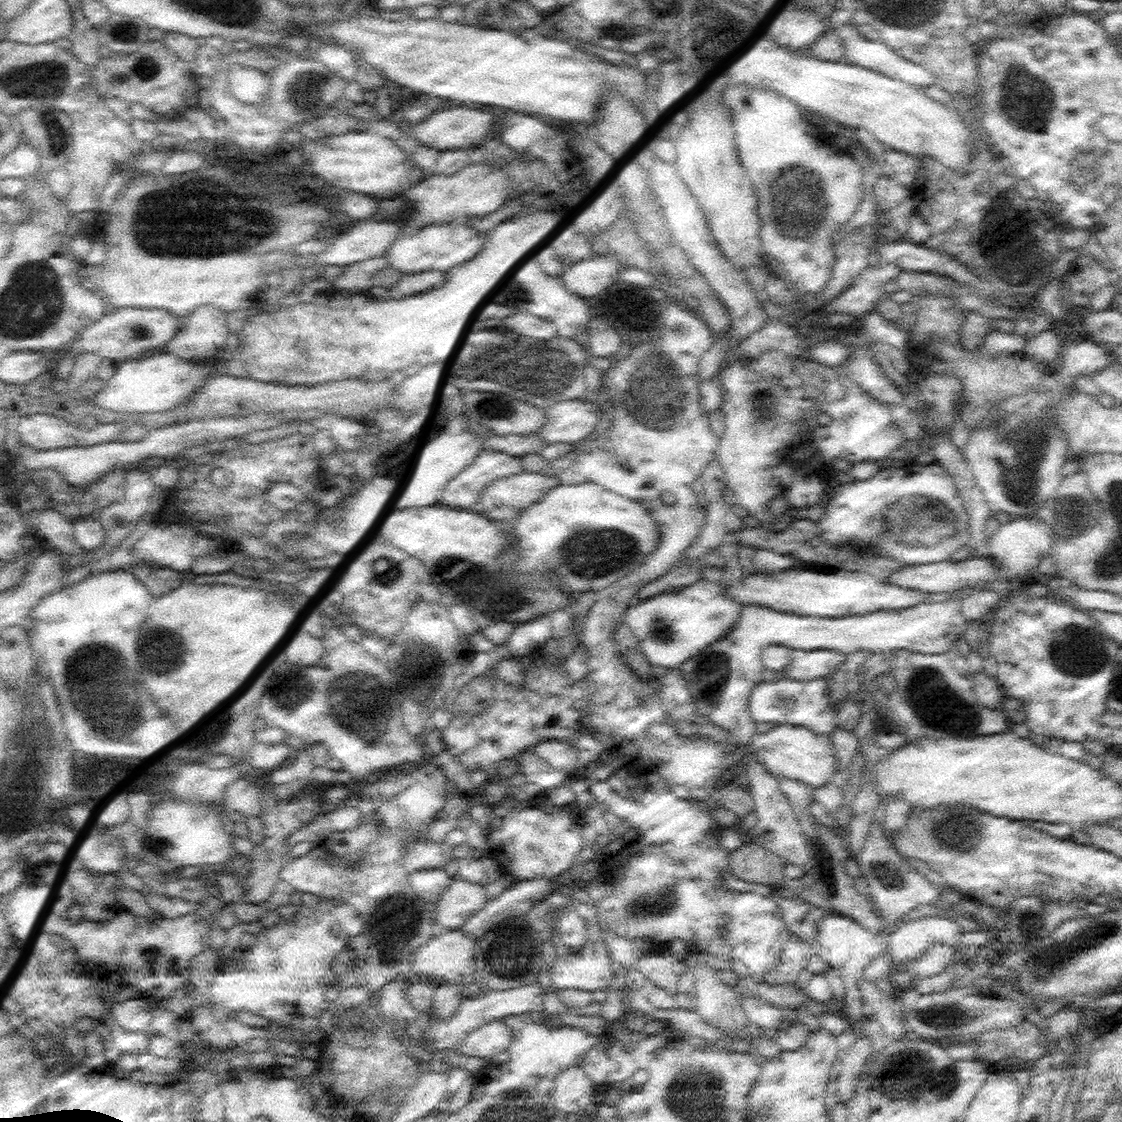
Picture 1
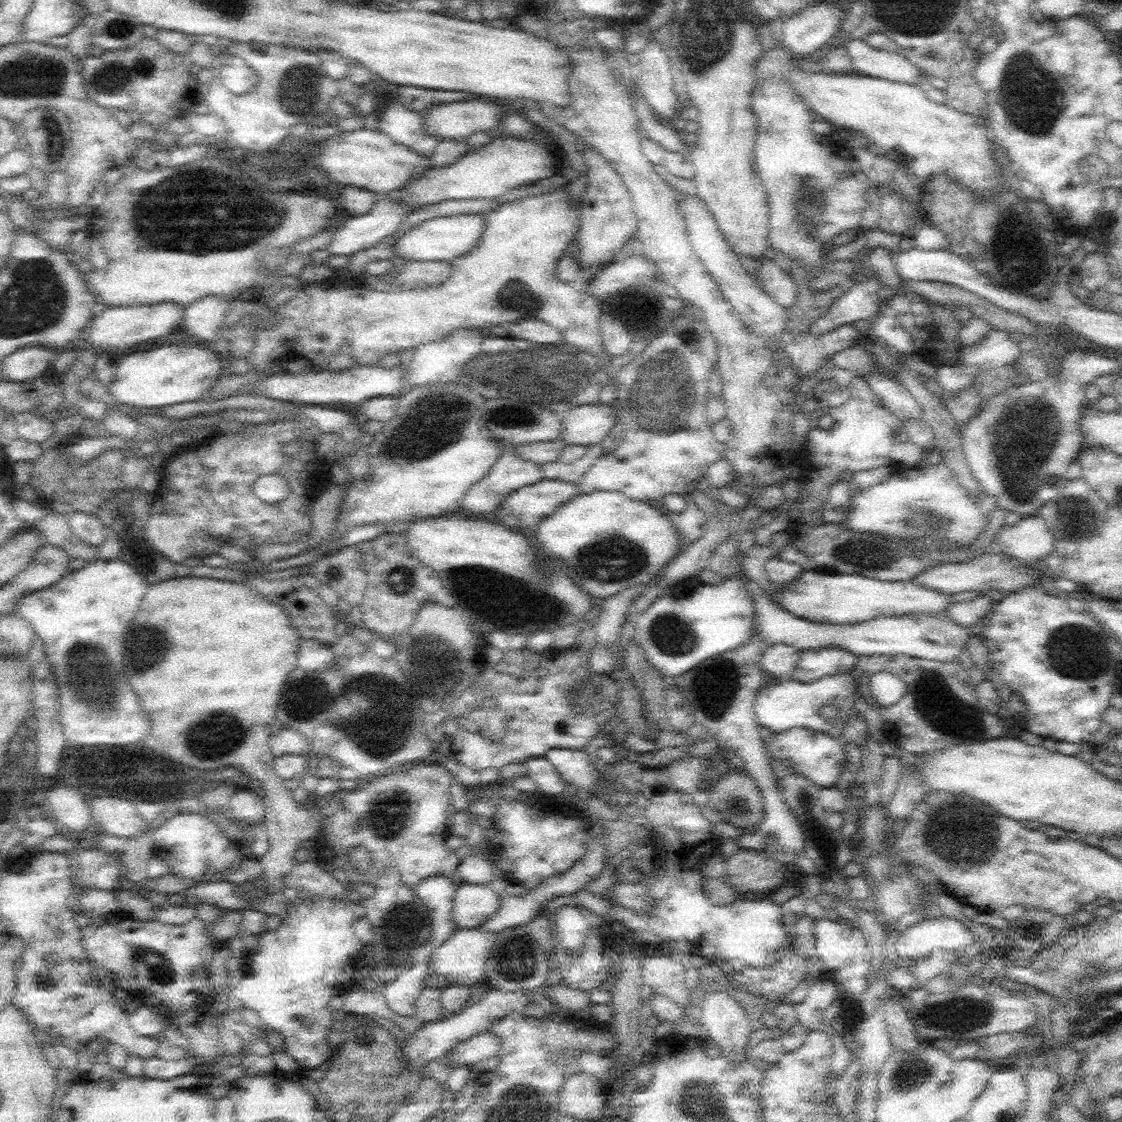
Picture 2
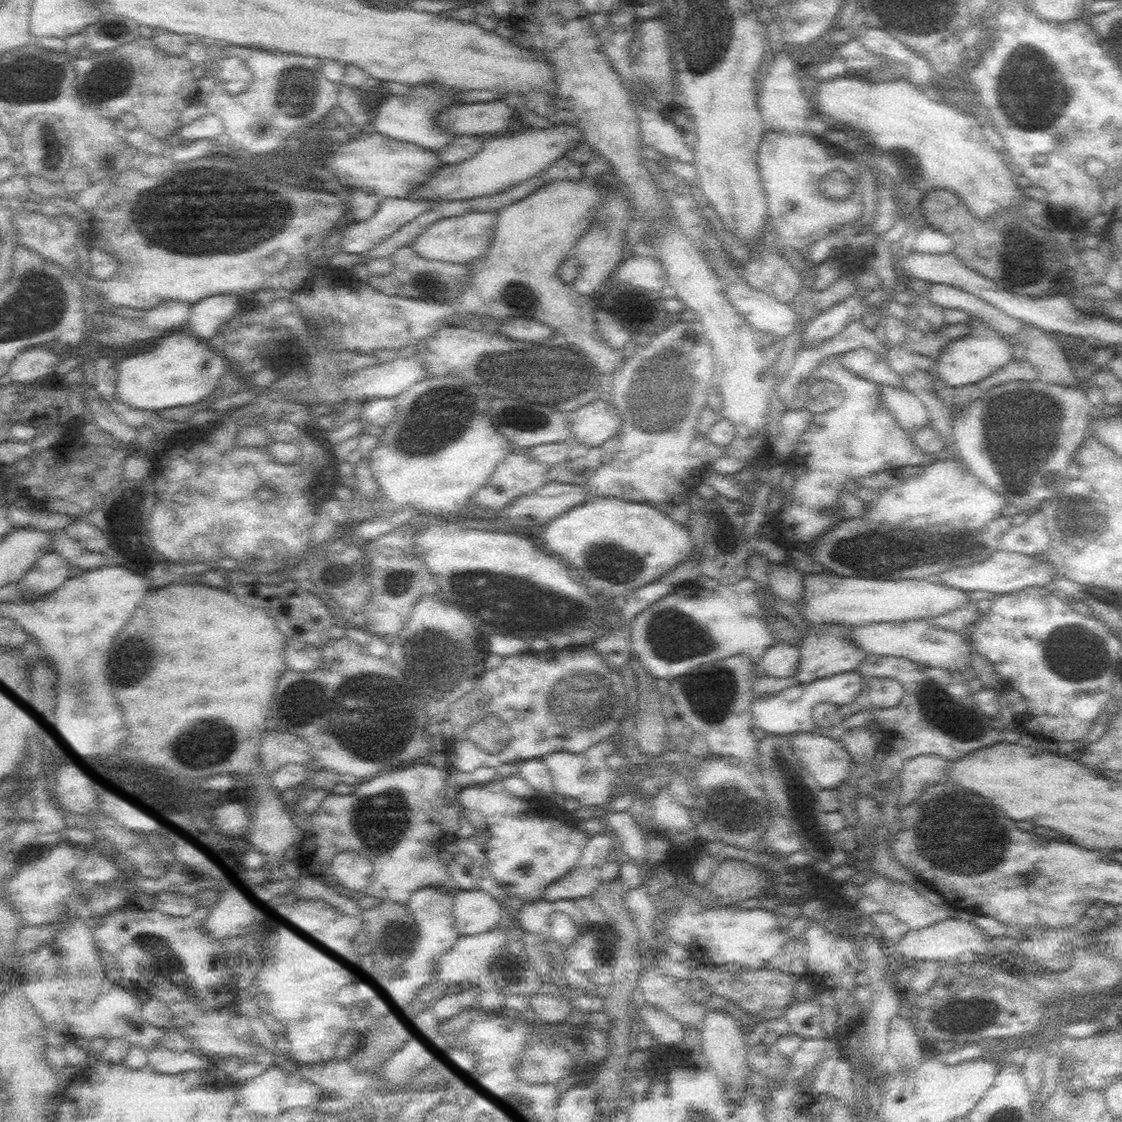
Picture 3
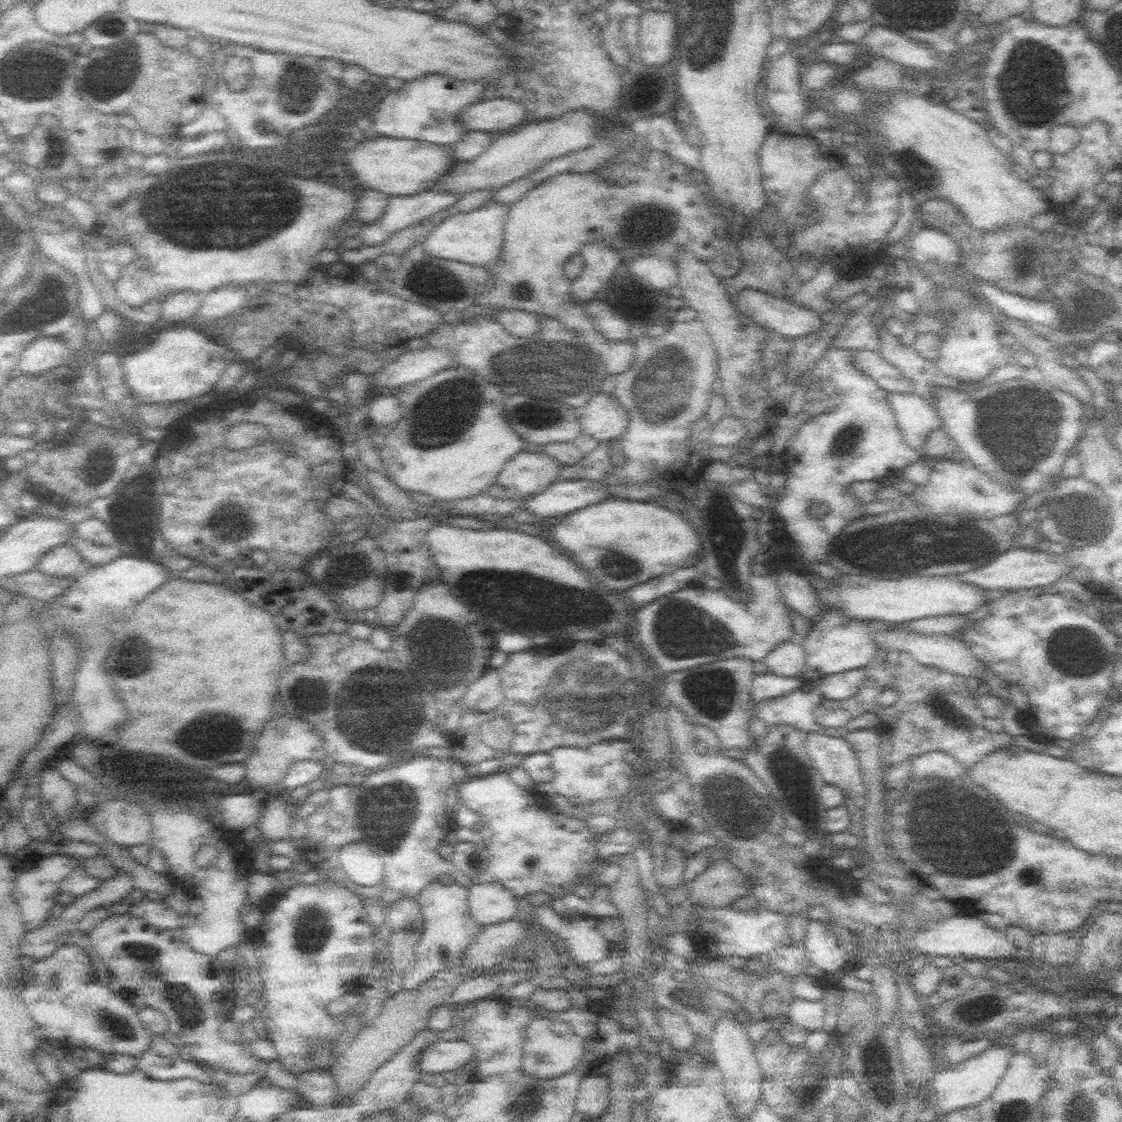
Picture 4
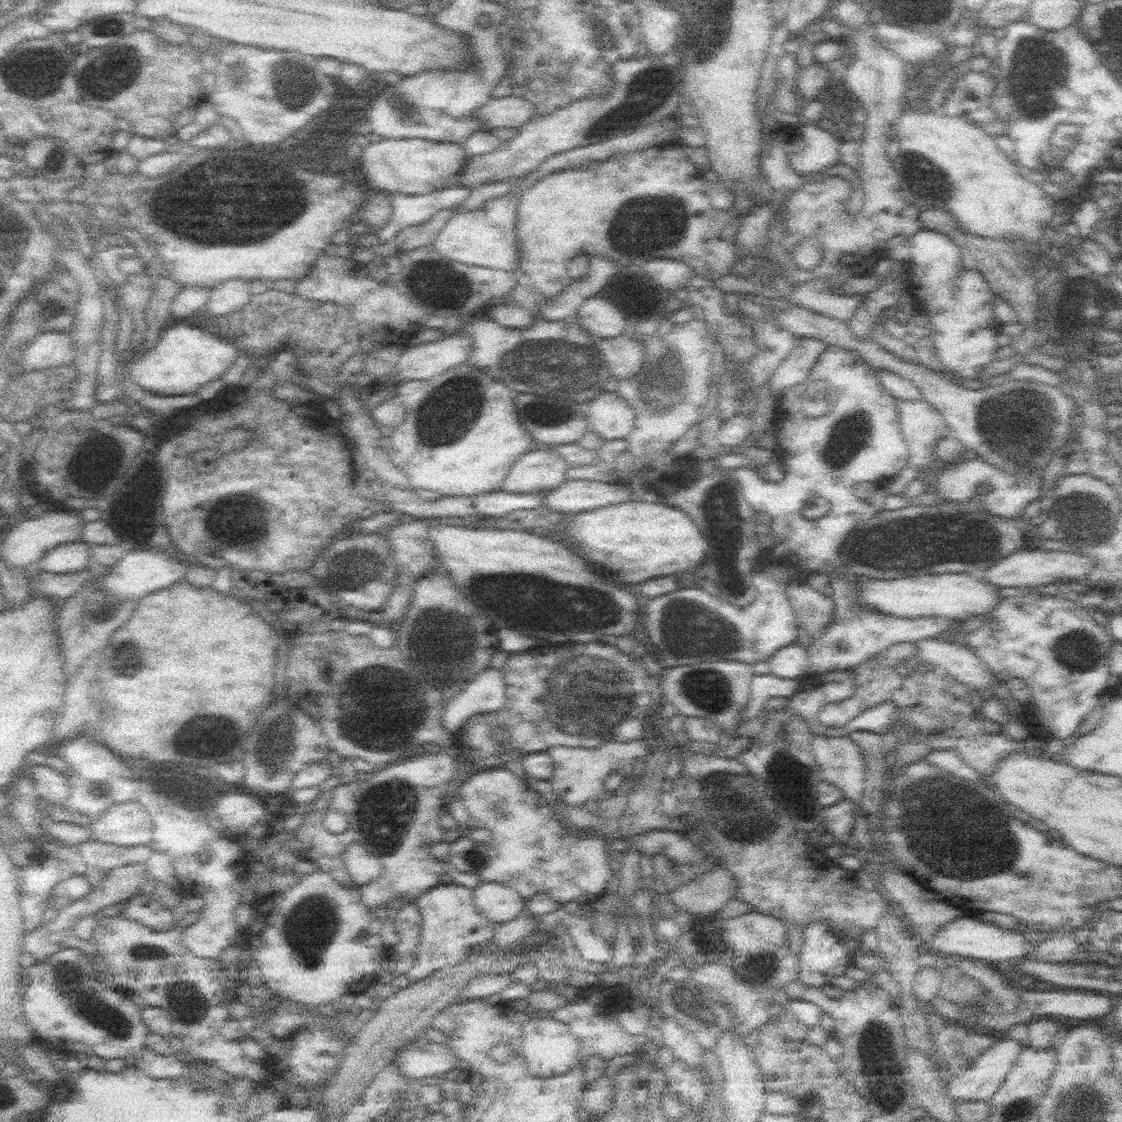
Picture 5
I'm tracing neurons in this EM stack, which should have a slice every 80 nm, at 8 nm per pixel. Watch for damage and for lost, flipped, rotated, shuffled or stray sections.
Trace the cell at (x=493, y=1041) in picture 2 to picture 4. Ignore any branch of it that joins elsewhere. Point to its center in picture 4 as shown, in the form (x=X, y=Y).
(x=447, y=1055)

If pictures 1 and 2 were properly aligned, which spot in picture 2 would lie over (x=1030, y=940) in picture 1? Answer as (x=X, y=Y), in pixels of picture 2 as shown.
(x=1031, y=941)

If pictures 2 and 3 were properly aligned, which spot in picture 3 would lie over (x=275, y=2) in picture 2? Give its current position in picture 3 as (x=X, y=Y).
(x=274, y=4)

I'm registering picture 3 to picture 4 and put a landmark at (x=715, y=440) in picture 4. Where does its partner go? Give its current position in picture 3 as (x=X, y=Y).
(x=713, y=442)

